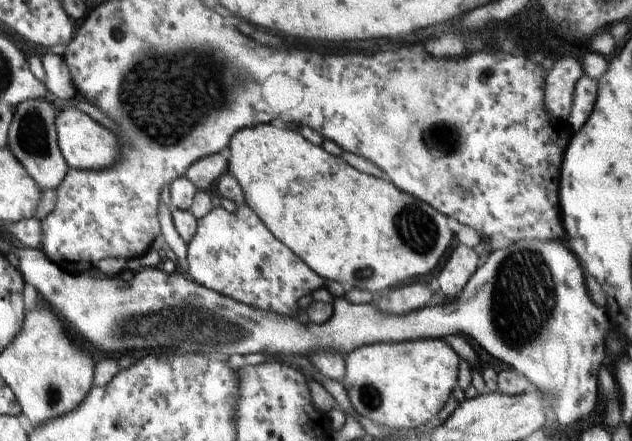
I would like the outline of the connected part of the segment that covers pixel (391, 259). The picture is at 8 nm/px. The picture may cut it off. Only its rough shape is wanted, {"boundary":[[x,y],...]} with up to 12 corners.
{"boundary":[[295,130],[234,133],[228,174],[312,272],[429,274],[449,217]]}

